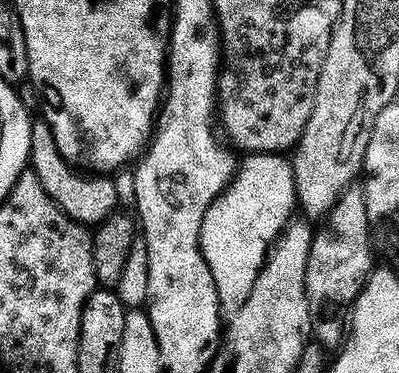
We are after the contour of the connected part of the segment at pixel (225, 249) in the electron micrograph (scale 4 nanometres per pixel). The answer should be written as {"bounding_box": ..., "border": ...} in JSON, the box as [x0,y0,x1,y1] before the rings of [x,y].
{"bounding_box":[201,153,297,316],"border":[[[284,153],[245,154],[242,159],[236,167],[233,181],[207,208],[201,225],[201,254],[205,258],[207,268],[211,268],[221,312],[225,316],[239,312],[239,308],[243,308],[243,300],[251,296],[251,286],[255,284],[261,265],[265,263],[265,257],[273,243],[294,215],[297,199],[293,183],[293,163]]]}

